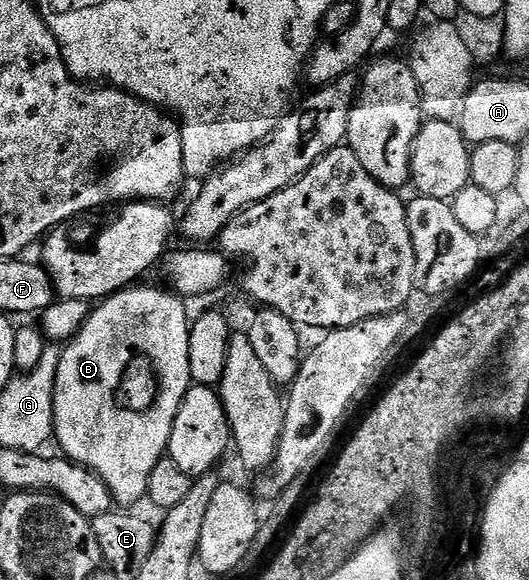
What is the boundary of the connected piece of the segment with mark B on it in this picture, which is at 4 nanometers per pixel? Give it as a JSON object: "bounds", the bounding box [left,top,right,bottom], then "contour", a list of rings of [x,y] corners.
{"bounds":[52,285,193,505],"contour":[[[133,285],[131,287],[126,287],[122,291],[116,292],[114,295],[109,295],[107,299],[103,300],[99,304],[100,307],[91,312],[89,314],[88,319],[82,325],[82,329],[80,332],[76,334],[75,339],[67,340],[66,346],[60,352],[60,360],[58,361],[58,377],[54,381],[54,425],[52,426],[52,430],[54,432],[55,442],[58,444],[60,442],[60,447],[65,456],[71,462],[81,466],[88,467],[95,473],[98,477],[102,477],[102,481],[108,486],[110,489],[110,493],[112,494],[113,500],[117,504],[120,505],[128,505],[124,503],[136,503],[139,499],[143,500],[145,496],[148,494],[148,482],[150,481],[150,475],[154,473],[154,467],[158,465],[158,461],[160,459],[165,458],[166,452],[168,450],[168,442],[170,441],[170,433],[174,429],[174,417],[178,417],[178,409],[182,405],[182,397],[186,397],[186,393],[188,392],[189,387],[193,386],[192,374],[190,373],[190,315],[188,319],[188,311],[184,308],[185,300],[181,298],[181,296],[177,295],[175,290],[167,289],[168,291],[163,291],[160,287],[140,287],[144,285]]]}

